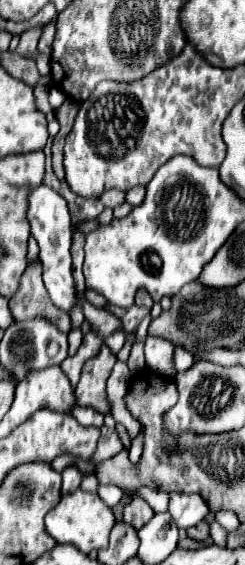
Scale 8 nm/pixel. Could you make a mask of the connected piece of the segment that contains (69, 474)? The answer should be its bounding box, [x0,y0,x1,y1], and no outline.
[62,466,83,495]

